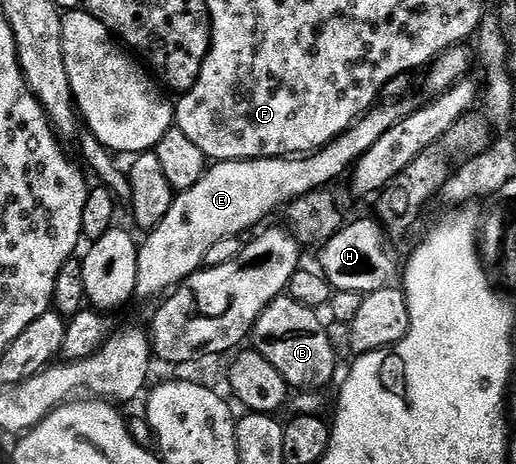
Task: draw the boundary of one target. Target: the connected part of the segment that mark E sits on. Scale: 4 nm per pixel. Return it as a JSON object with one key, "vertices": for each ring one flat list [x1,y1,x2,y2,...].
{"vertices":[[405,97,399,101,384,101,366,112,359,121,346,133,342,133,334,141,330,141,321,151,314,151,310,155,298,155,295,157,281,157,278,159,235,159,226,161,225,159,213,162,208,170,204,172,201,179,190,189,179,192,173,198,170,205,170,213,158,221,158,225,153,231,147,232,139,244,138,253,138,281,136,282,136,295,139,298,152,299,155,295,163,296,180,286,185,279,188,279,195,271,199,271,204,266,206,249,210,249,218,241,223,239,235,239,243,236,243,231,248,231,251,227,259,228,267,215,272,214,280,207,290,204,295,199,300,199,303,195,308,195,311,191,321,191,327,188,328,183,335,181,339,175,347,176,350,168,355,165,378,141,378,137,383,137,398,121,410,117,410,113,418,110,418,103,412,97]]}

